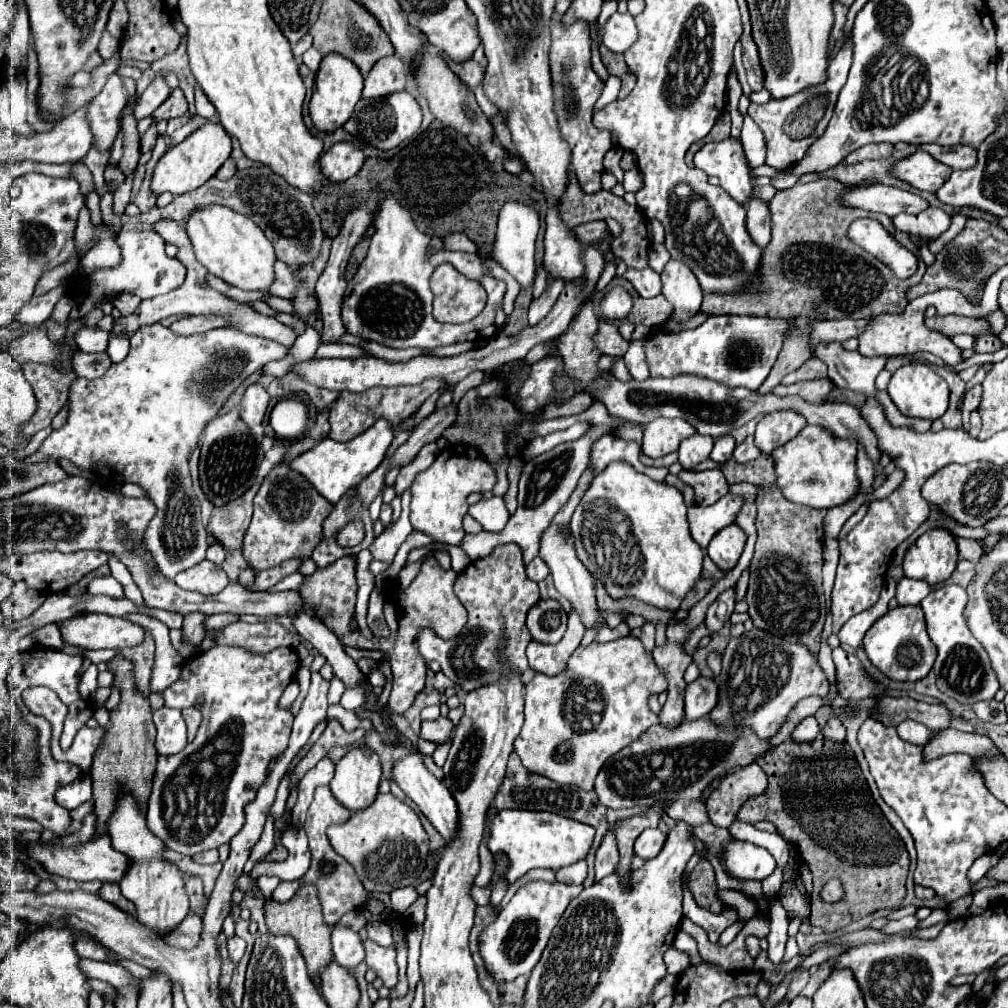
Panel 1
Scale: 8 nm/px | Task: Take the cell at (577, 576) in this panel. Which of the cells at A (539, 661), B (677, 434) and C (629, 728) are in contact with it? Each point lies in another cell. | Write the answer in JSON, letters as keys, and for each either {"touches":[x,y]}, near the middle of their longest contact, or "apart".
{"A":{"touches":[580,617]},"B":"apart","C":{"touches":[609,640]}}

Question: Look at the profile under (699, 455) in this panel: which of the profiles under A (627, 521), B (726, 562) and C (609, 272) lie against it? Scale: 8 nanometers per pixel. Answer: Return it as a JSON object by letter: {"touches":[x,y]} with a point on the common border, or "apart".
{"A":"apart","B":"apart","C":"apart"}

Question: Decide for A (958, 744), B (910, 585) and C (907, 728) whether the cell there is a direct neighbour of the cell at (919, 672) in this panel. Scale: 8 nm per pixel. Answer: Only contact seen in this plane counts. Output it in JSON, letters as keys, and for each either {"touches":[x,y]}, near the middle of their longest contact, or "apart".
{"A":"apart","B":{"touches":[909,604]},"C":"apart"}

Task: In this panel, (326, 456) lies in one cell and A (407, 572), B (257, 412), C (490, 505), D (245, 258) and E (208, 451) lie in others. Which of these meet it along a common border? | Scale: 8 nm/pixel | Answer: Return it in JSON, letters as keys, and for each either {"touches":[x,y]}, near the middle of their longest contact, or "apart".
{"A":"apart","B":"apart","C":"apart","D":"apart","E":"apart"}

